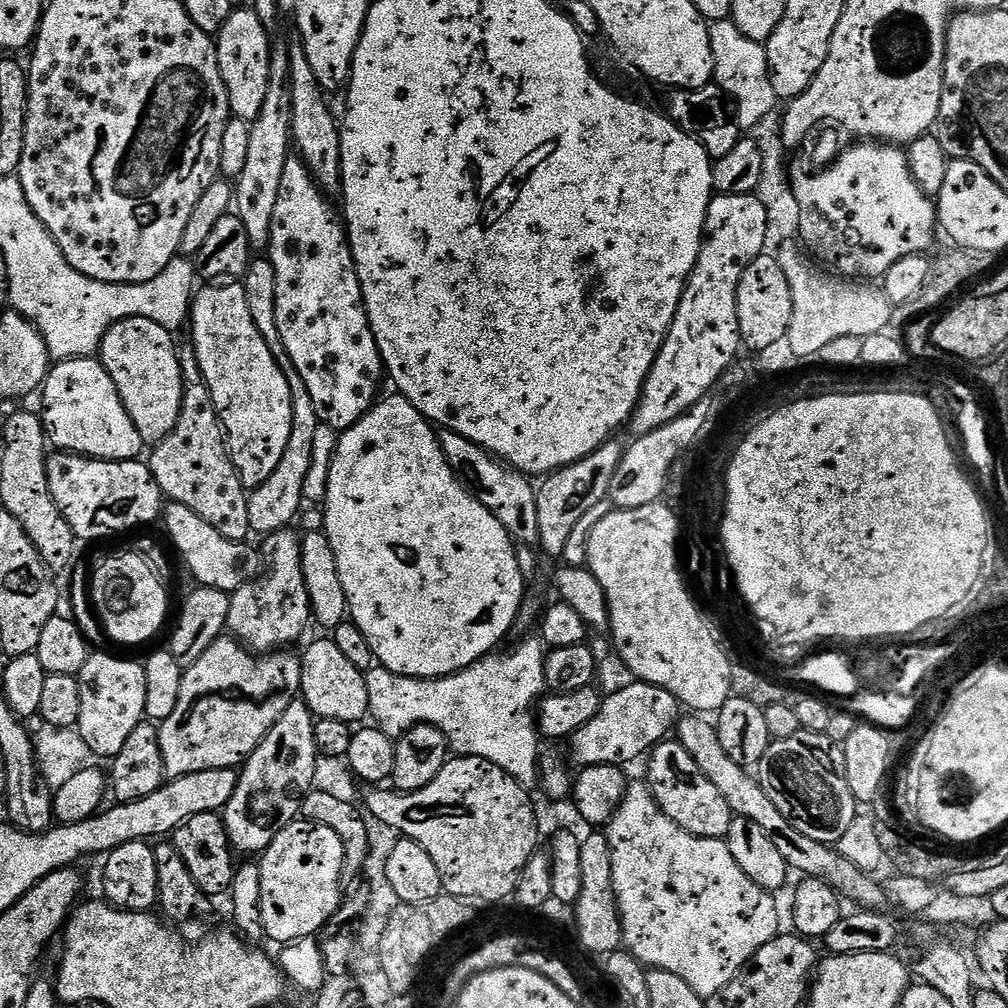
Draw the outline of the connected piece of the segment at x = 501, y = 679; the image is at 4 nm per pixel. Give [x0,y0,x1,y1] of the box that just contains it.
[364,638,546,790]

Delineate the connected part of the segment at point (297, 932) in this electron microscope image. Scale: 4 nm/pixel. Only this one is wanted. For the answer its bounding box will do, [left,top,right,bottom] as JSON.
[259,818,344,946]

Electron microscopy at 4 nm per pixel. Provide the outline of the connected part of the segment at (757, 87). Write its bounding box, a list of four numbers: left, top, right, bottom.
[709,19,776,130]

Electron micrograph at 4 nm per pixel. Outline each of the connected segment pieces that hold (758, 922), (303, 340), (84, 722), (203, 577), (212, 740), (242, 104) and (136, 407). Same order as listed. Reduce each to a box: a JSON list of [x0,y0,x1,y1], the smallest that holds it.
[[606,783,781,998],[266,158,385,430],[78,652,146,758],[162,503,262,594],[159,638,301,778],[214,6,273,122],[98,318,184,446]]

